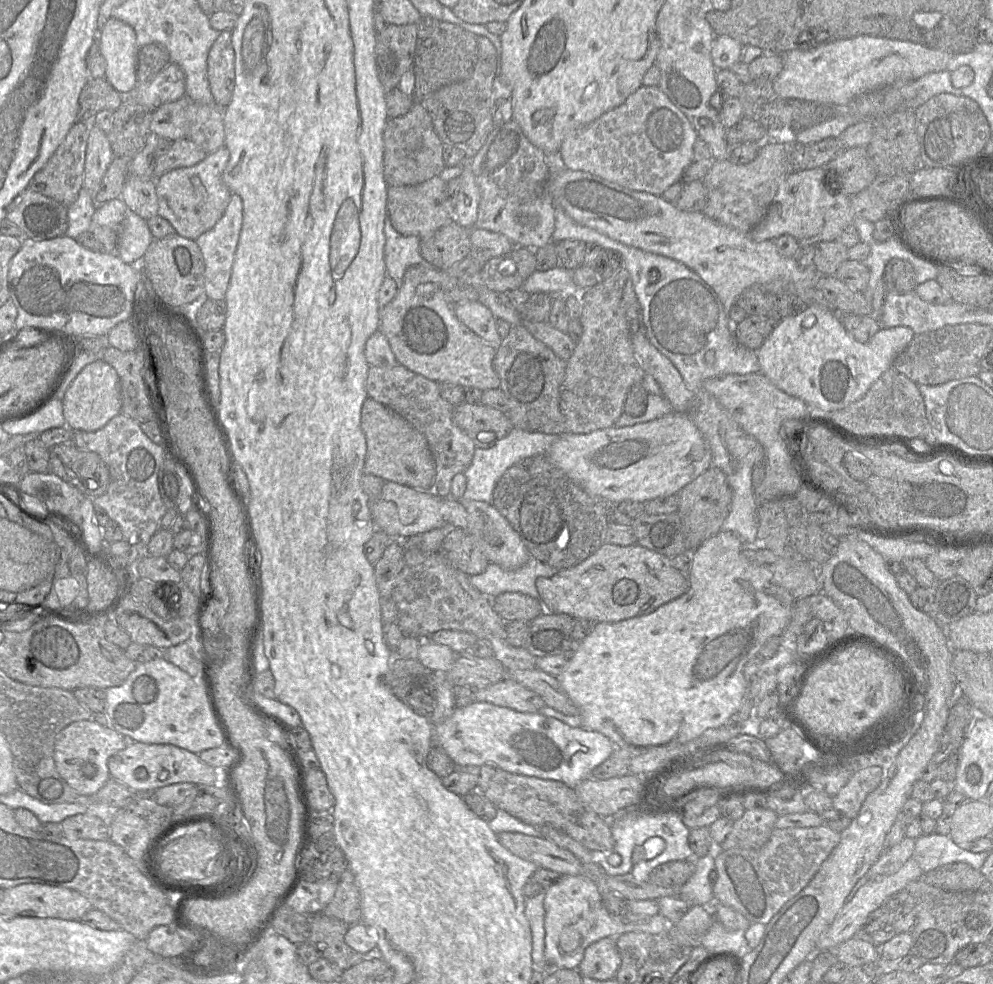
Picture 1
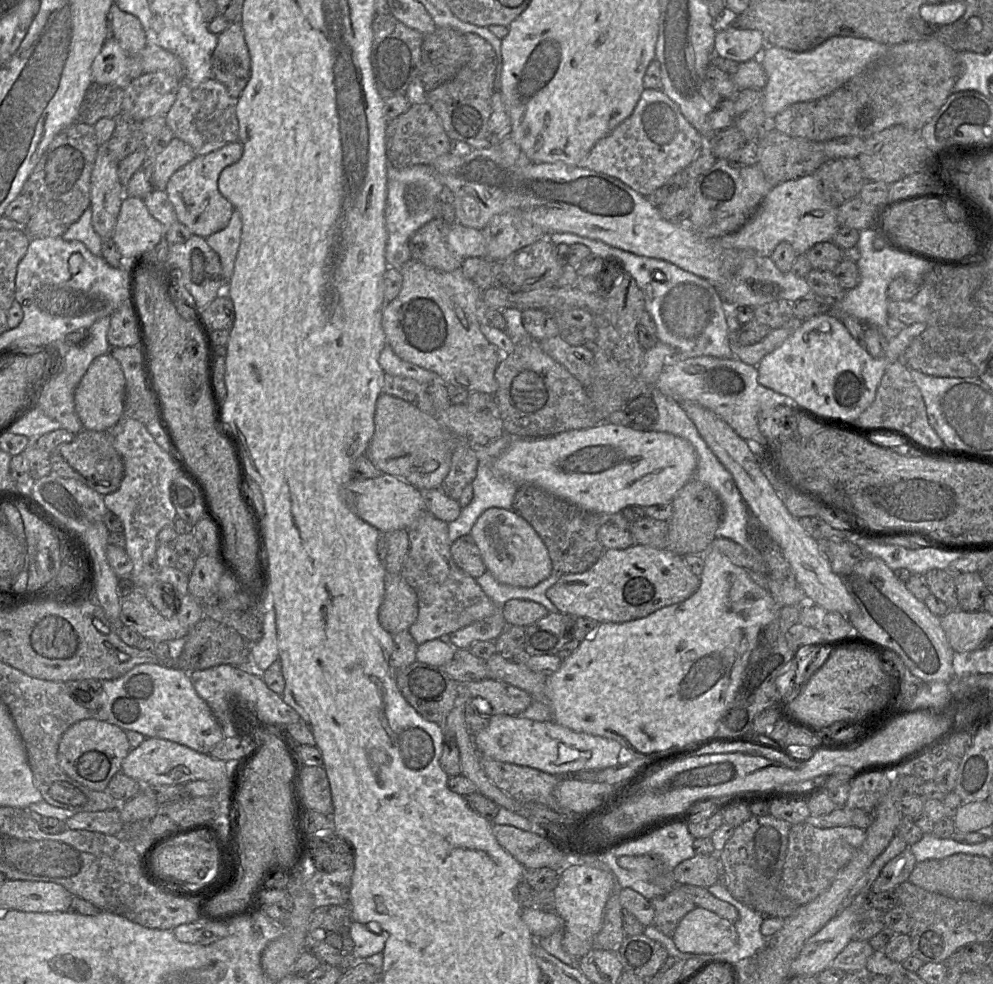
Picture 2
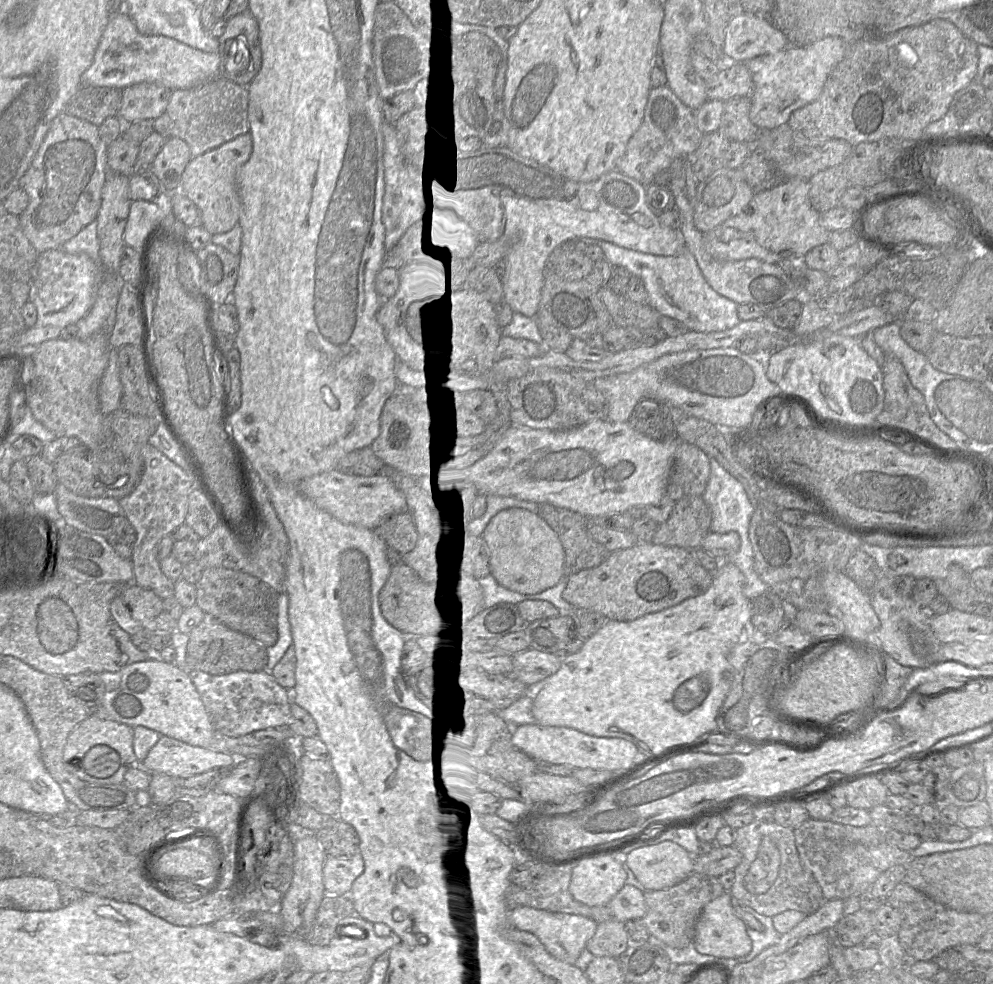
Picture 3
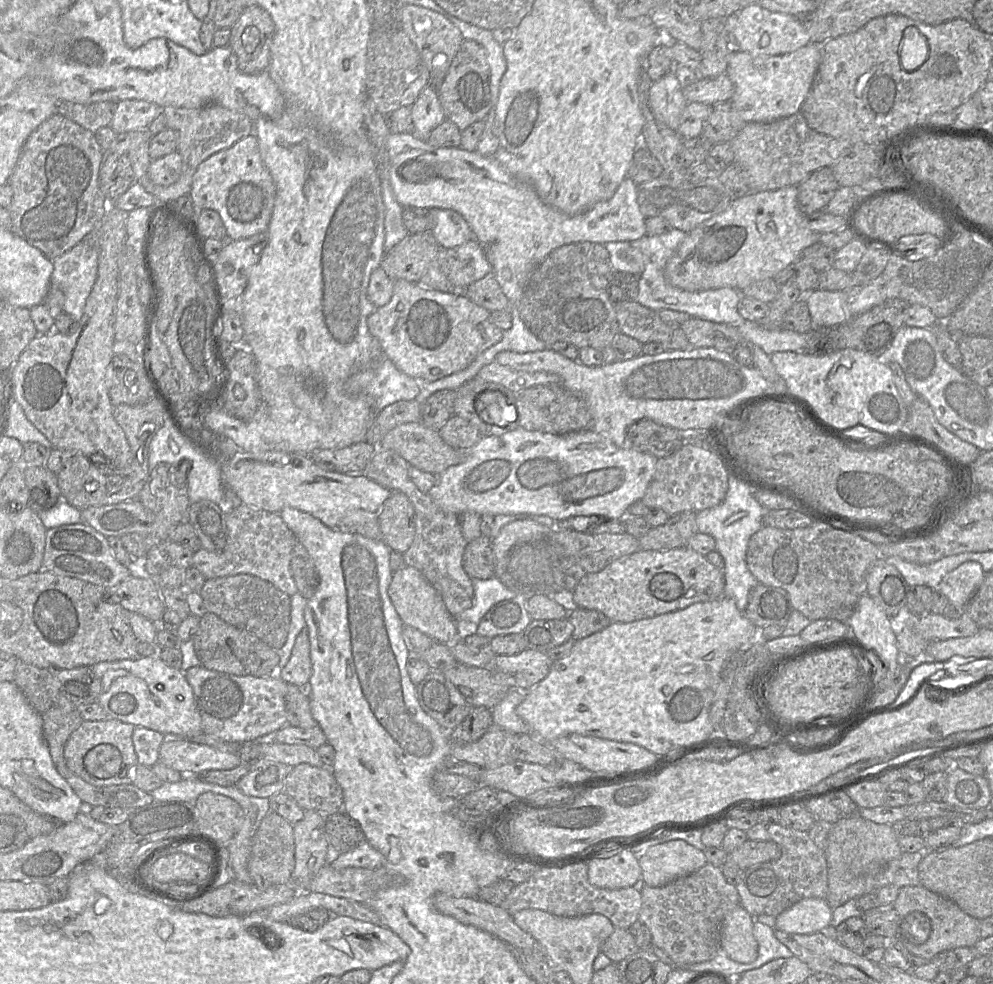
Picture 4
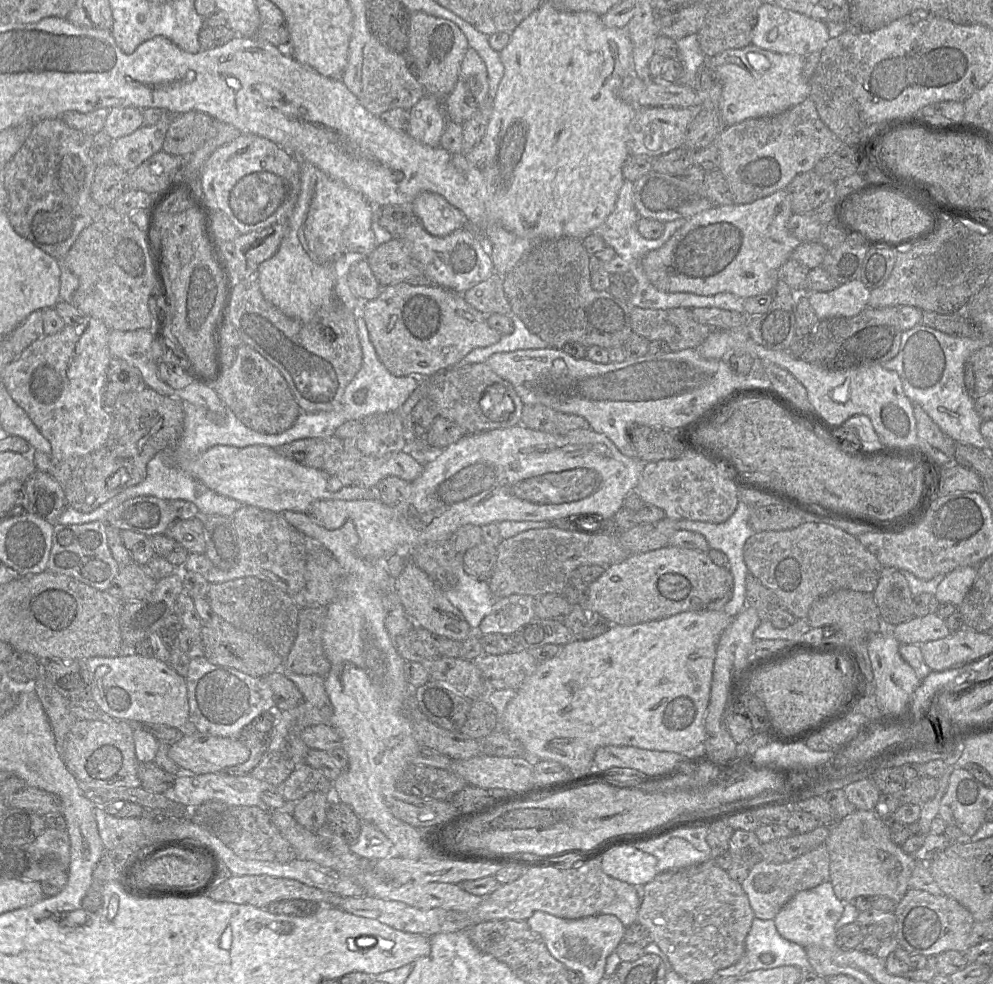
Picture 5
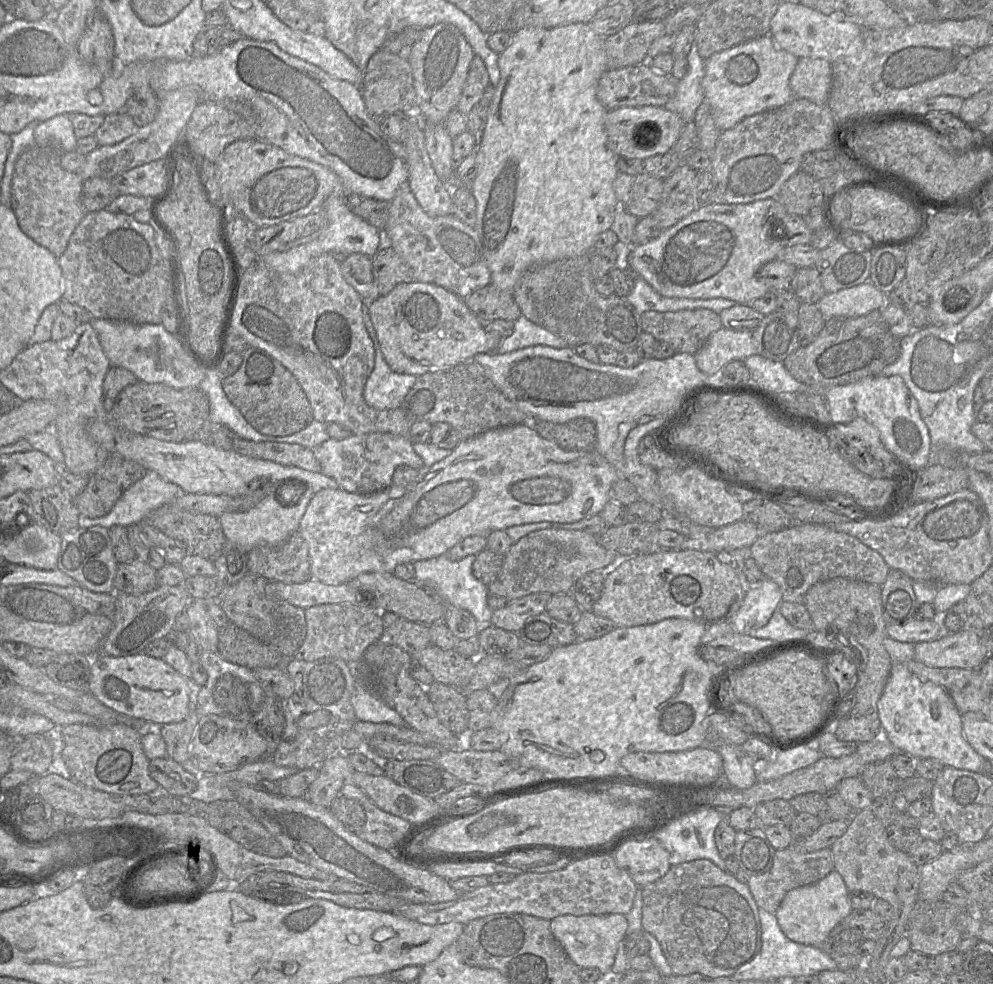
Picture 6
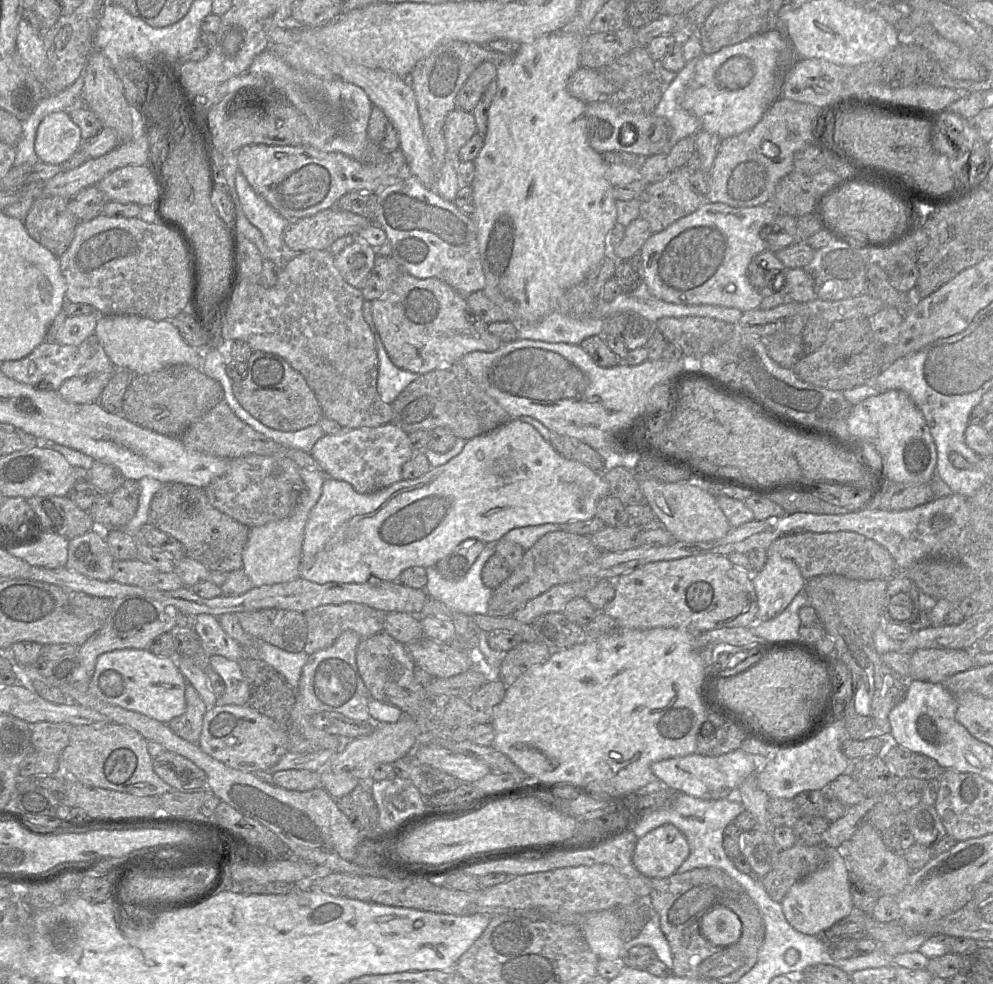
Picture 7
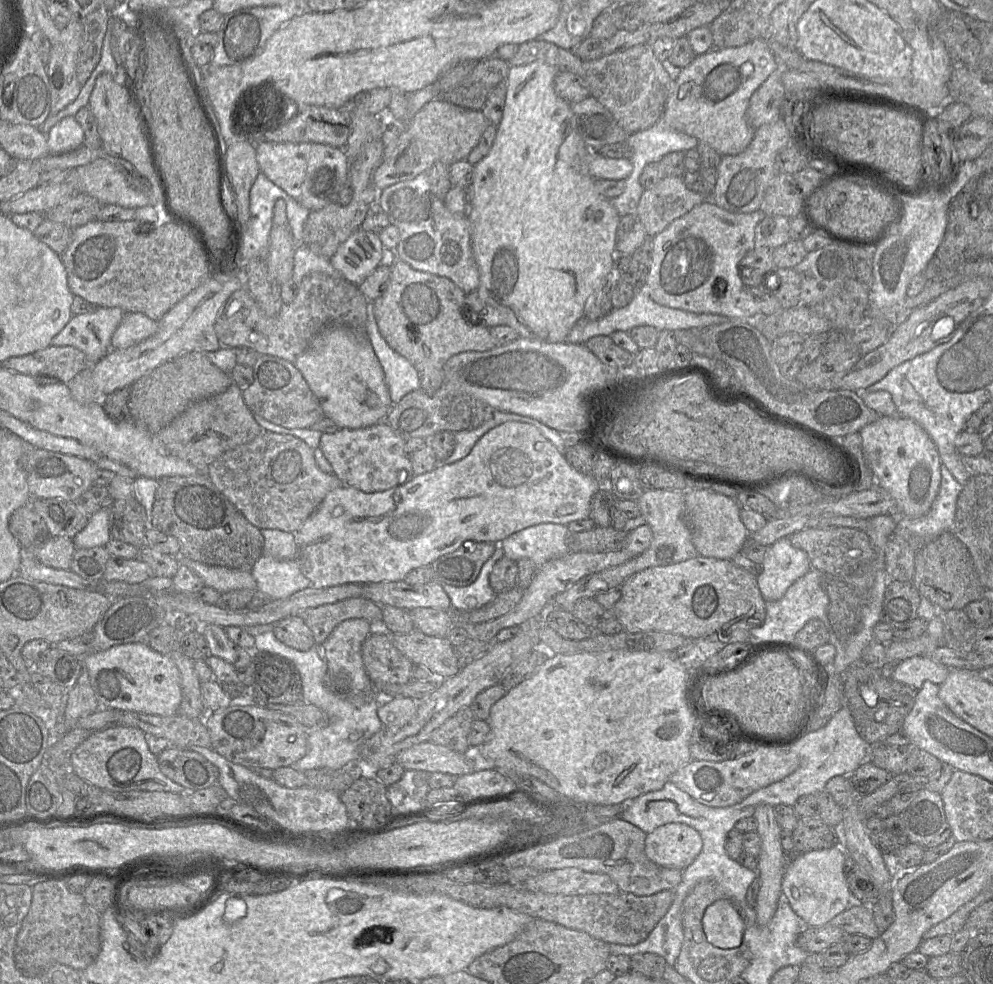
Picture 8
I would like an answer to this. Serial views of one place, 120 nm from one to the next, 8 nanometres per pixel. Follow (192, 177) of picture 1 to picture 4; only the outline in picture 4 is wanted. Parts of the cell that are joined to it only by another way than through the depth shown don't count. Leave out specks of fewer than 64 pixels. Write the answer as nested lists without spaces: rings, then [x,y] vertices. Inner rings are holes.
[[[254,133],[204,160],[193,175],[189,193],[193,205],[198,210],[211,209],[219,213],[228,240],[245,239],[266,232],[275,195],[274,181],[261,159]]]

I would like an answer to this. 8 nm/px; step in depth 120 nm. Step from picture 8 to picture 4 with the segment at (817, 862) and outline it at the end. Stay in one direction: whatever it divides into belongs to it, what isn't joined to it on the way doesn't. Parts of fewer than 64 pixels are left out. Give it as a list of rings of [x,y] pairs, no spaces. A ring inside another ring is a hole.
[[[804,898],[776,916],[775,927],[791,934],[811,934],[829,929],[833,909],[823,898]]]

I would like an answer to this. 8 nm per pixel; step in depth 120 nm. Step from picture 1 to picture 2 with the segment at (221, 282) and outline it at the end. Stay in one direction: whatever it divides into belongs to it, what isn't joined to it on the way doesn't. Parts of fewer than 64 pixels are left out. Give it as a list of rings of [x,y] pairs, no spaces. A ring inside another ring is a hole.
[[[234,210],[228,225],[224,229],[205,238],[207,244],[220,258],[225,283],[228,283],[233,274],[236,256],[240,246],[241,234],[241,217],[239,212]]]

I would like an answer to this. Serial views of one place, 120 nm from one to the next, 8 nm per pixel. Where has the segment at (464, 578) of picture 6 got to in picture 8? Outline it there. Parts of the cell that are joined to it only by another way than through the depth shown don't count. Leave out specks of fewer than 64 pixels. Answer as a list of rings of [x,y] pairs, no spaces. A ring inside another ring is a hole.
[[[499,543],[493,555],[483,564],[477,579],[465,587],[441,584],[451,601],[451,609],[457,612],[469,612],[491,602],[496,593],[489,585],[489,575],[494,564],[504,556]]]

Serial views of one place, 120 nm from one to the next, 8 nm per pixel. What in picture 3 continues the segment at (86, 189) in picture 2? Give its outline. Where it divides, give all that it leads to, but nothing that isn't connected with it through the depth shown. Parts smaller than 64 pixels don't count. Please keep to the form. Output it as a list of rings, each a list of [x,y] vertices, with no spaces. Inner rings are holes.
[[[65,113],[59,114],[51,123],[50,128],[34,156],[30,167],[21,177],[19,188],[24,190],[29,198],[29,204],[26,209],[18,216],[22,231],[31,245],[38,253],[42,253],[52,249],[61,249],[62,246],[71,238],[76,236],[85,226],[96,220],[98,211],[101,206],[101,192],[107,178],[107,163],[106,163],[107,146],[99,137],[98,127],[85,120],[78,119]]]

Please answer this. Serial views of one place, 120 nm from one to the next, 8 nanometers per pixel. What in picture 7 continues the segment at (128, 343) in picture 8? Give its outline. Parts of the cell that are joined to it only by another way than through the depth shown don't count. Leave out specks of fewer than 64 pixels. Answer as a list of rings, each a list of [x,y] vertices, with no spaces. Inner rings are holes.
[[[105,315],[98,319],[95,334],[116,369],[128,369],[136,375],[143,375],[175,364],[187,364],[202,371],[202,353],[205,350],[189,345],[172,320],[152,320],[138,315]]]

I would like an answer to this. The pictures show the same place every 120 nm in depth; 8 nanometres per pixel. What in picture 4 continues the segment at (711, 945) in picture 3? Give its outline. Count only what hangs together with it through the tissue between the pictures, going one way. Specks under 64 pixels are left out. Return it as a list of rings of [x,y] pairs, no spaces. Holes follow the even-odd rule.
[[[737,905],[723,919],[720,928],[720,951],[739,963],[751,963],[758,956],[753,934],[754,917]]]

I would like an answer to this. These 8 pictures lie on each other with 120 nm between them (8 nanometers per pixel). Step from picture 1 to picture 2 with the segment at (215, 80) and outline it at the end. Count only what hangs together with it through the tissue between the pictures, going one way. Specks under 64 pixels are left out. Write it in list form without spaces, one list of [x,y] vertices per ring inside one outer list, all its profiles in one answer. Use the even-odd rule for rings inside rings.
[[[239,22],[217,36],[211,57],[213,79],[220,82],[233,98],[239,98],[250,78],[250,56]]]

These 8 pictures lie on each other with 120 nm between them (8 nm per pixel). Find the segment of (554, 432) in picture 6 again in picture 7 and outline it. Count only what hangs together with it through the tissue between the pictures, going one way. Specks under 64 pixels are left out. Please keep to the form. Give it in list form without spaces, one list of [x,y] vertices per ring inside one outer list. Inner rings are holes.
[[[553,434],[549,440],[551,445],[562,457],[577,461],[596,472],[604,472],[608,461],[586,443],[569,436]]]

